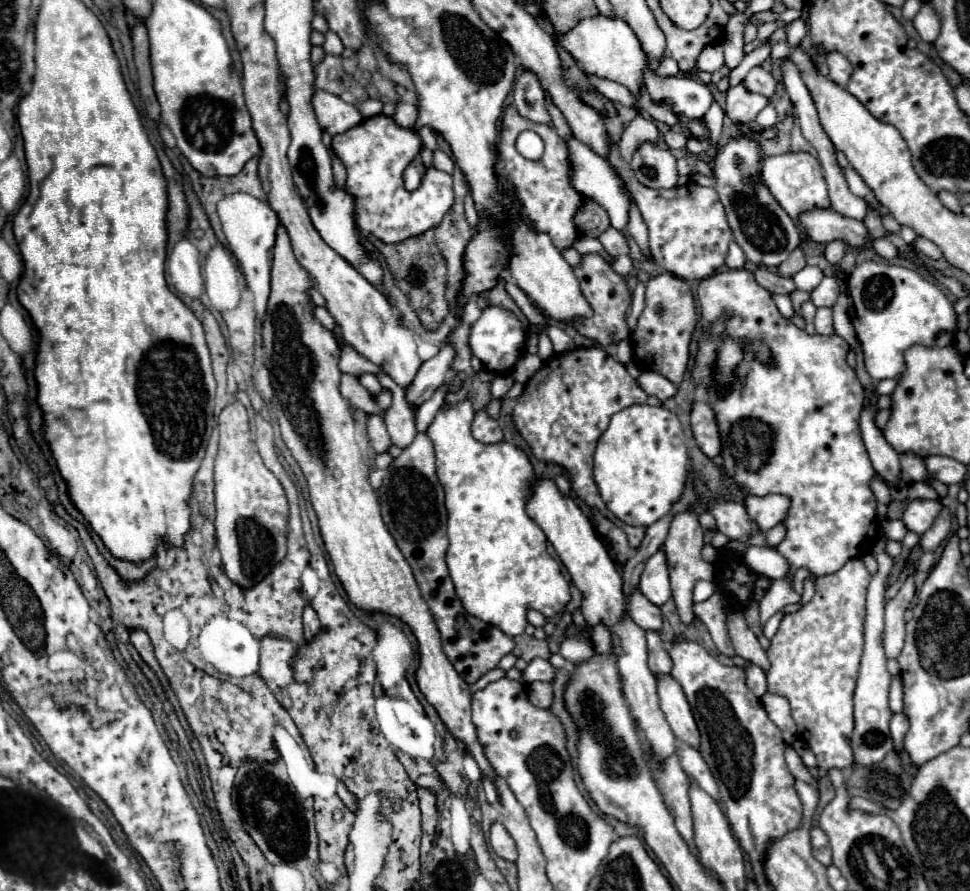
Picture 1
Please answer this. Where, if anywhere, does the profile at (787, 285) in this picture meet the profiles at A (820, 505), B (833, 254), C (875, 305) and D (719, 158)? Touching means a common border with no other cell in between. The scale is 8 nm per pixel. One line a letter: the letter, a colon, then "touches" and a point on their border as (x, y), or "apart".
A: touches (760, 284)
B: apart
C: apart
D: touches (766, 267)

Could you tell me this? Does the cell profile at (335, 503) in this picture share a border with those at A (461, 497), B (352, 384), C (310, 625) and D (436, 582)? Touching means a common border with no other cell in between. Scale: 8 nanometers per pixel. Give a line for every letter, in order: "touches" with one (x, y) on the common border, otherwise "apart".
A: apart
B: touches (342, 394)
C: apart
D: touches (420, 594)

